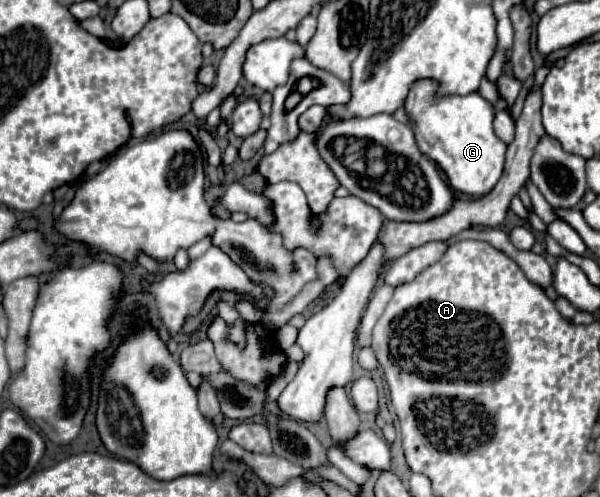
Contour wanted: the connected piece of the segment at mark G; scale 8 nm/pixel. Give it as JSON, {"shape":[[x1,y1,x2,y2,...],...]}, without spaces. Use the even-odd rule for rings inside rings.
{"shape":[[422,78,414,82,404,100,404,110,420,152,444,170,448,184,454,190,468,196,488,194,502,176,506,144,496,138,492,120,498,110,506,108,507,103,503,98,492,104,484,100,478,92,466,96,444,96,438,92,438,82,432,78]]}

